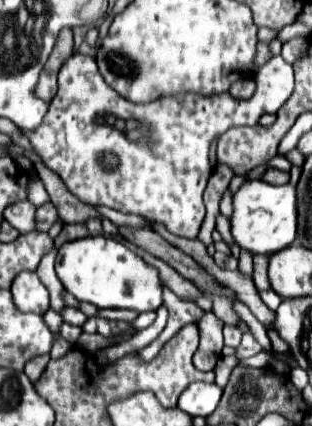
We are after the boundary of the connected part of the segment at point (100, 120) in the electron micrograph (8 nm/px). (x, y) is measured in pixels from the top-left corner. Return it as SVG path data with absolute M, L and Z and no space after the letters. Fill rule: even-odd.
M75 53L69 57L67 63L63 63L59 71L59 91L53 97L49 111L43 123L39 125L39 129L33 131L19 129L19 131L23 137L29 139L31 147L43 159L43 163L61 177L61 181L77 199L97 207L109 207L121 213L141 215L149 221L165 225L167 231L171 231L173 235L195 239L205 219L203 191L211 175L209 169L211 141L223 135L223 131L231 127L257 125L263 113L277 113L279 107L293 93L293 67L285 63L279 55L271 57L265 63L265 69L259 69L255 77L257 77L255 79L257 89L253 97L247 101L235 99L229 93L219 93L219 95L175 93L175 95L159 97L157 101L151 103L131 103L121 95L117 95L117 91L105 83L93 57ZM107 151L119 157L119 169L111 173L103 171L103 167L97 163L101 155Z

